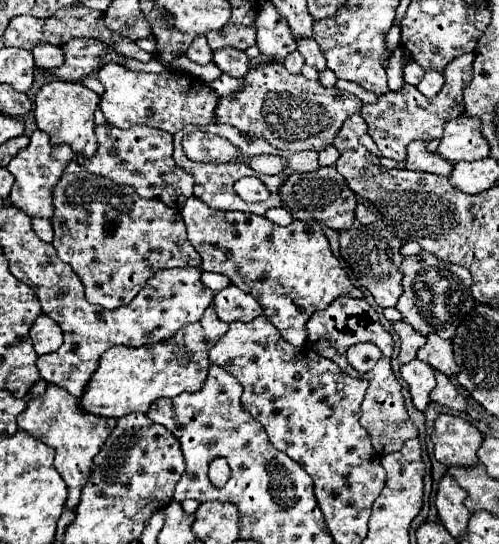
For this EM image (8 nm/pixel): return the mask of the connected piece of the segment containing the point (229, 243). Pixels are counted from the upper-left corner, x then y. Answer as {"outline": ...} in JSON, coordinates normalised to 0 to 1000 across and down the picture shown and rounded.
{"outline":[[[391,360],[363,382],[383,452],[403,471],[411,500],[451,504],[463,522],[511,544],[535,588],[587,636],[611,636],[611,596],[631,570],[655,566],[679,544],[727,548],[667,471],[655,438],[631,404],[555,415],[531,397],[491,390],[431,390]]]}

